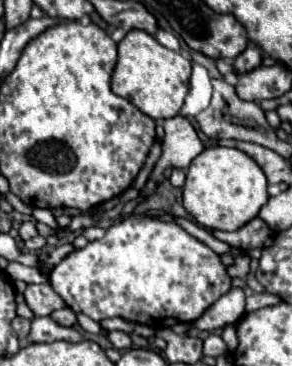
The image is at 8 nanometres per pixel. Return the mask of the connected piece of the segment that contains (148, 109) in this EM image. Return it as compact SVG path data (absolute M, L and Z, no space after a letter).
M131 30L119 42L119 60L113 70L113 92L121 98L127 98L143 114L165 120L179 114L183 100L189 92L191 60L179 52L173 52L161 46L149 32Z

